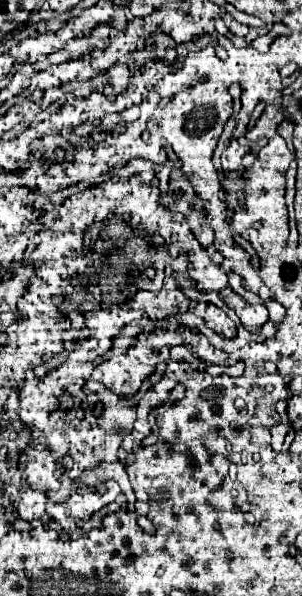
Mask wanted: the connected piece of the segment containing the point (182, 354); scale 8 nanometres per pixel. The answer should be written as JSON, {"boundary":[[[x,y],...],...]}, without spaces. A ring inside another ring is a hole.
{"boundary":[[[183,345],[174,346],[170,349],[171,358],[177,362],[188,363],[193,370],[198,370],[199,360],[193,355],[188,347]]]}

